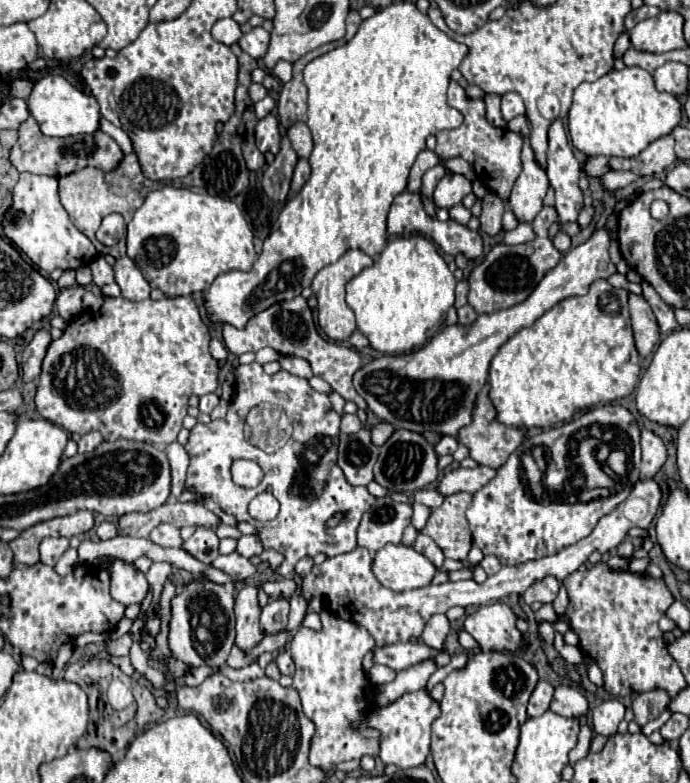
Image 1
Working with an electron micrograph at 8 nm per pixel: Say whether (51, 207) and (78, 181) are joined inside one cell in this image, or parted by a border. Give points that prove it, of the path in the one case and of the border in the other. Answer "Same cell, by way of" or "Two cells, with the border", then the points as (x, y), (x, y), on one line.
Two cells, with the border (58, 179), (60, 201), (63, 205), (63, 208), (65, 208), (66, 210)

